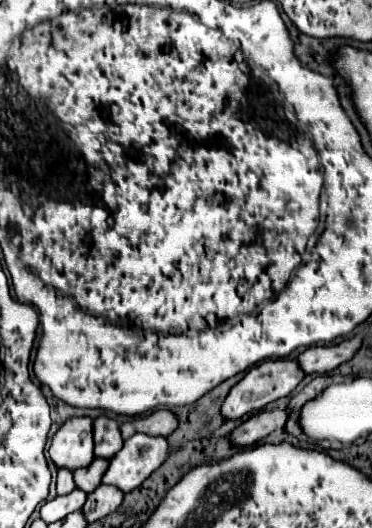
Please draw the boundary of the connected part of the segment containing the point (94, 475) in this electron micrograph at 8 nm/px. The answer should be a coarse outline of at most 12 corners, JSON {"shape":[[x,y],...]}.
{"shape":[[94,458],[74,472],[76,488],[94,492],[100,486],[108,460]]}

